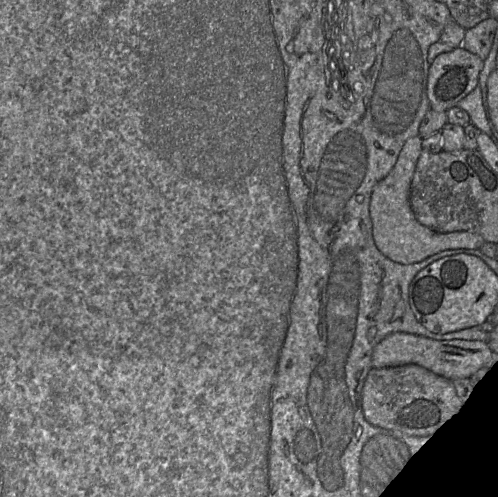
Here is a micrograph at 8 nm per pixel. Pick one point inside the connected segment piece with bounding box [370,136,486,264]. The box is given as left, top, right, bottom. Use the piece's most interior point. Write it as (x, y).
(398, 235)

